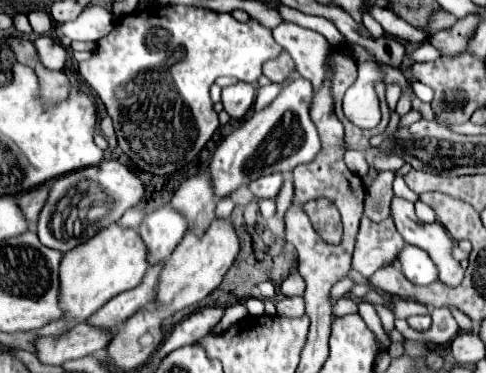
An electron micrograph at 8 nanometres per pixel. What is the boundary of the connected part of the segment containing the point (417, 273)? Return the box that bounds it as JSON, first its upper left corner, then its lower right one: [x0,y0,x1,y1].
[397,245,437,285]

